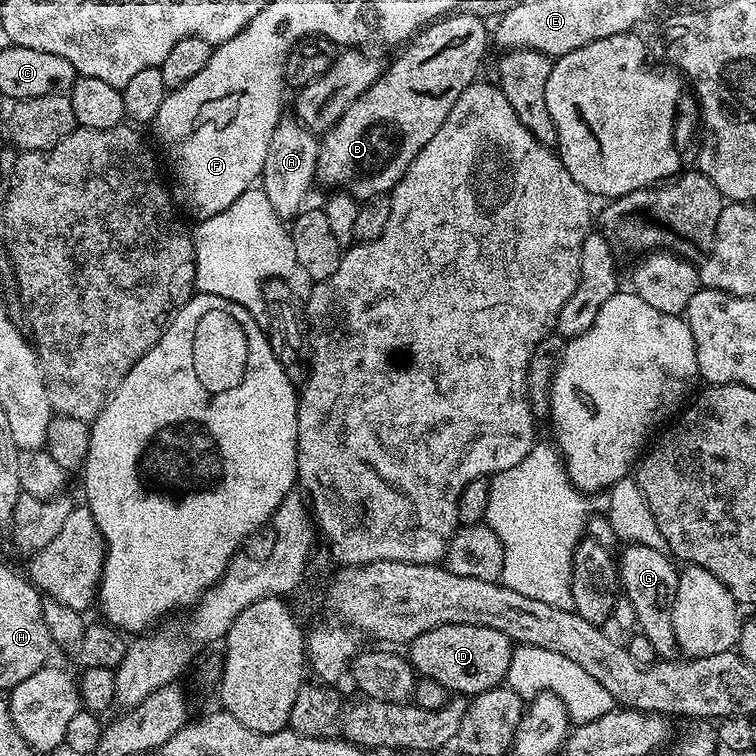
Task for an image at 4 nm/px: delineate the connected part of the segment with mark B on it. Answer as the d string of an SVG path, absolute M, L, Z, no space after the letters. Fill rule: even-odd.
M457 11L455 14L449 14L439 20L433 20L427 28L416 33L407 44L399 49L397 58L393 64L389 63L385 67L384 72L374 82L374 86L370 86L370 90L366 90L366 94L362 94L362 98L355 100L350 106L350 110L346 110L346 114L342 114L342 118L329 132L323 133L320 140L320 153L318 154L318 162L316 163L316 180L324 183L326 187L332 188L328 190L343 190L350 196L356 197L357 201L363 202L369 200L372 196L383 196L391 193L398 181L406 174L408 167L414 162L414 158L418 158L418 154L422 150L422 146L426 146L426 142L430 142L430 138L434 138L434 134L438 134L438 130L442 126L442 122L446 122L446 114L450 114L454 102L458 102L458 98L462 94L462 90L466 90L471 84L477 83L480 72L480 63L484 60L484 55L490 49L490 28L481 17L474 14L466 14Z

